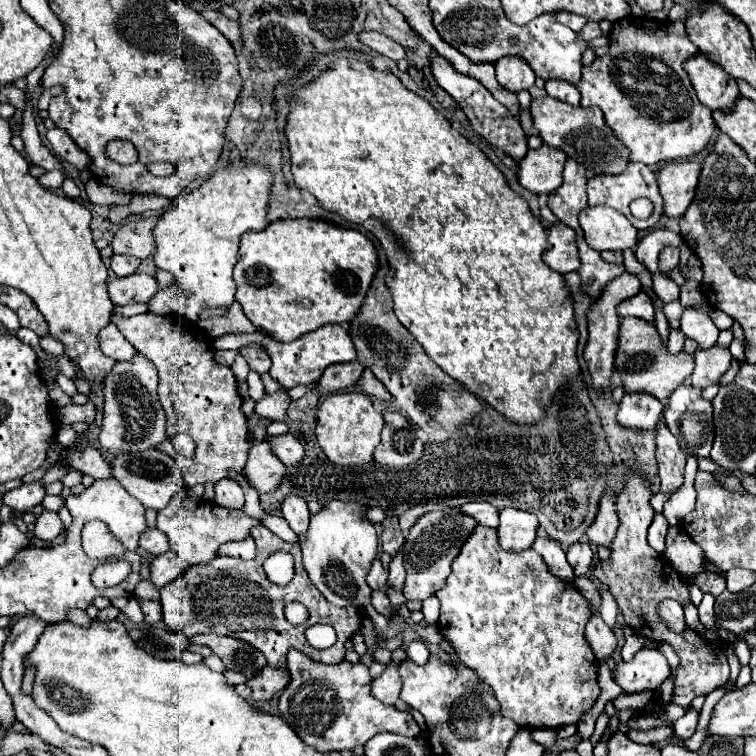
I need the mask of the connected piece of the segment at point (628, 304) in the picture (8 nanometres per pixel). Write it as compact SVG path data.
M640 292L636 294L634 298L628 298L624 300L620 306L618 306L618 314L620 316L634 316L634 318L642 318L650 324L654 324L654 308L652 308L652 300L646 292Z

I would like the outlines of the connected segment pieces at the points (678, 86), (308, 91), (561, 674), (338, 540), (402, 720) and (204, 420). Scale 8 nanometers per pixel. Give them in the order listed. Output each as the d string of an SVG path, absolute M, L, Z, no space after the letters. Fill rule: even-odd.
M626 16L626 20L618 20L612 24L612 30L610 30L610 50L606 56L602 58L596 58L592 66L588 68L582 68L582 80L578 82L578 90L582 94L582 100L580 100L580 106L598 106L602 108L604 112L604 120L606 124L616 132L616 136L630 148L630 160L632 162L644 162L648 166L652 164L658 164L658 162L678 162L678 160L686 160L686 158L692 158L696 156L700 150L706 148L706 144L710 142L714 130L716 130L716 122L712 118L712 110L704 108L698 98L696 98L696 92L692 88L692 82L690 78L686 76L686 70L684 70L684 62L688 58L694 58L698 54L698 48L694 48L694 44L690 42L688 34L686 34L686 26L682 22L656 22L656 20L650 20L650 18L636 18L636 16Z
M336 58L324 72L320 72L318 78L296 90L296 104L290 102L290 114L286 120L284 134L288 140L290 164L292 164L292 176L296 188L310 192L312 196L316 196L316 200L324 210L336 212L344 220L364 226L380 240L390 266L386 274L386 286L390 288L394 314L406 326L406 330L416 336L416 340L422 344L426 354L448 376L464 384L472 394L476 394L486 404L496 408L508 420L516 424L536 422L544 414L546 406L550 404L560 384L566 378L576 376L580 372L576 360L578 332L572 312L572 296L566 290L562 274L550 270L550 266L546 266L540 258L542 252L546 250L548 230L544 230L540 220L532 216L528 202L508 186L504 174L484 156L484 152L478 146L474 146L458 130L454 130L450 122L440 112L436 112L430 102L404 88L404 84L394 74L380 72L366 62L358 62L352 58Z
M478 526L462 546L462 552L452 564L452 574L446 586L436 592L436 598L440 600L440 620L436 624L440 634L454 646L460 660L494 690L506 718L522 728L536 730L576 724L582 714L590 712L600 696L596 680L598 662L584 636L592 608L572 582L550 574L536 550L504 552L498 544L496 530Z
M330 500L330 504L324 504L320 512L310 516L310 526L302 536L298 536L298 544L302 550L304 570L322 596L334 606L364 608L366 616L374 622L378 640L386 640L384 630L388 628L388 618L370 606L372 590L366 584L366 574L378 556L376 528L366 518L366 510L368 508L364 504L342 504L342 500Z
M290 650L288 674L290 682L278 698L278 712L290 728L294 728L298 738L318 752L352 752L380 732L402 736L420 734L420 726L410 712L400 712L394 706L386 706L372 698L372 678L362 662L350 664L344 660L340 664L318 664L302 652Z
M138 314L132 318L124 318L124 316L114 316L112 318L114 324L118 326L118 330L124 334L124 338L140 352L144 354L150 362L154 362L156 370L158 370L158 398L160 404L164 408L166 414L166 438L156 446L160 448L160 452L172 456L178 464L178 468L182 470L182 476L186 480L188 486L196 486L196 484L206 484L212 482L216 484L222 478L228 478L228 468L240 470L246 464L248 458L248 424L246 424L246 416L242 414L240 406L242 400L236 392L236 378L232 374L230 368L218 366L214 362L212 356L212 340L206 336L206 332L202 328L198 328L194 322L188 322L186 318L182 320L178 314L168 314L168 316L156 316L156 314ZM178 432L186 432L188 436L194 438L196 442L196 454L192 460L182 458L172 444L172 438Z

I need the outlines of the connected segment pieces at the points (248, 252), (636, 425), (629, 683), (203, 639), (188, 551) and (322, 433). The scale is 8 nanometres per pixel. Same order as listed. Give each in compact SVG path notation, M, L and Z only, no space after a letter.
M312 218L276 220L262 232L248 232L240 240L238 262L234 268L234 282L238 286L236 302L260 332L266 332L274 340L290 342L320 326L350 322L370 288L376 268L378 256L372 242L352 228Z
M626 394L620 402L620 408L616 412L618 424L622 428L634 428L634 430L654 430L660 416L662 416L664 404L660 400L654 400L654 396L646 394Z
M654 646L636 652L630 662L616 664L614 680L622 686L626 694L636 694L644 690L656 690L670 674L672 672L668 660Z
M198 634L190 642L208 646L216 656L220 656L220 660L226 664L228 670L240 672L246 678L252 678L258 670L262 670L266 666L266 658L262 656L262 652L258 652L250 644L230 638L230 636Z
M176 494L166 508L158 512L158 530L168 536L170 550L174 550L188 564L208 562L218 554L218 548L230 540L244 540L250 534L250 528L260 524L258 520L246 516L242 510L226 510L214 502L192 500L190 496Z
M338 392L328 396L316 414L316 440L324 454L342 466L366 464L372 460L372 452L380 442L380 430L384 426L382 414L372 406L372 400L362 392Z

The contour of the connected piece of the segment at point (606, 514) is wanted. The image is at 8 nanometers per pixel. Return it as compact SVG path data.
M604 492L600 496L598 502L598 514L594 518L594 522L588 526L586 536L592 544L596 546L610 546L614 536L616 536L616 528L618 528L618 516L616 516L616 506L612 500L612 492Z

